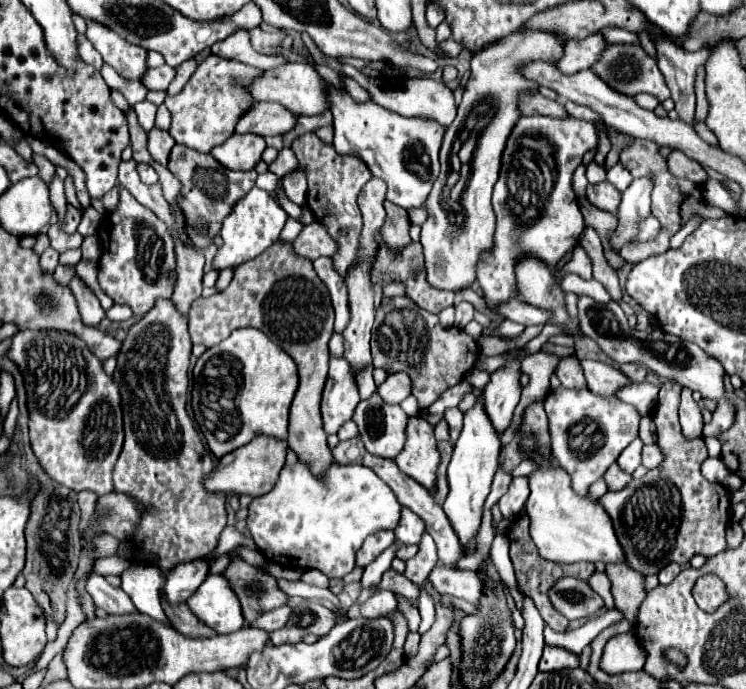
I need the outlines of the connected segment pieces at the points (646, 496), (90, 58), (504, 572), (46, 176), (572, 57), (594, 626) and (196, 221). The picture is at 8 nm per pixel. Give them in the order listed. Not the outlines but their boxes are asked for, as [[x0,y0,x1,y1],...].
[[598,381,730,577],[78,35,102,71],[490,534,522,613],[32,153,56,183],[556,33,606,73],[544,609,622,655],[168,145,256,251]]

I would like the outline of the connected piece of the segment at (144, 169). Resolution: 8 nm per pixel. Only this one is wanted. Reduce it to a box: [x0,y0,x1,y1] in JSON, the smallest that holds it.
[138,163,158,185]

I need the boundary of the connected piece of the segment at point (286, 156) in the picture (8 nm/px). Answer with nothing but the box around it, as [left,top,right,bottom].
[268,147,298,177]

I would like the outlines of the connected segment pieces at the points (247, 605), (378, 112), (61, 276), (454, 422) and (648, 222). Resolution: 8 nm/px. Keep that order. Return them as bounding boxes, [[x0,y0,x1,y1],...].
[[222,557,288,623],[326,83,444,211],[54,265,74,285],[444,407,464,443],[634,215,660,241]]

